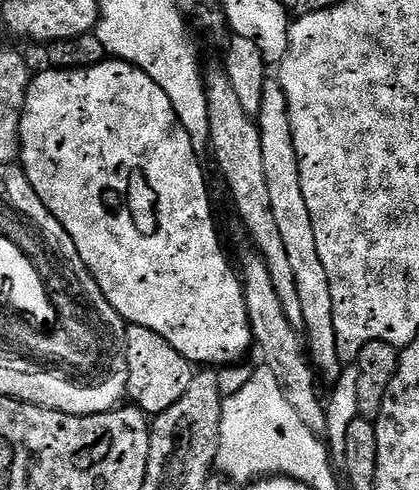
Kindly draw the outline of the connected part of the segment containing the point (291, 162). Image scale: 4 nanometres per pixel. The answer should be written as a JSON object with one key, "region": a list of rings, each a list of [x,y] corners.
{"region":[[[268,81],[263,90],[261,109],[257,116],[261,133],[261,157],[265,164],[265,182],[269,188],[269,198],[273,204],[273,214],[281,232],[285,245],[285,253],[293,269],[293,277],[297,280],[297,294],[301,300],[301,313],[305,316],[302,330],[311,356],[313,366],[320,376],[334,385],[343,373],[345,361],[337,353],[337,328],[333,325],[333,292],[329,290],[329,277],[325,273],[325,265],[317,253],[317,237],[313,234],[313,221],[309,221],[309,209],[305,206],[305,193],[301,193],[301,169],[297,165],[297,149],[293,145],[293,133],[289,125],[289,109],[283,86],[278,81]]]}

